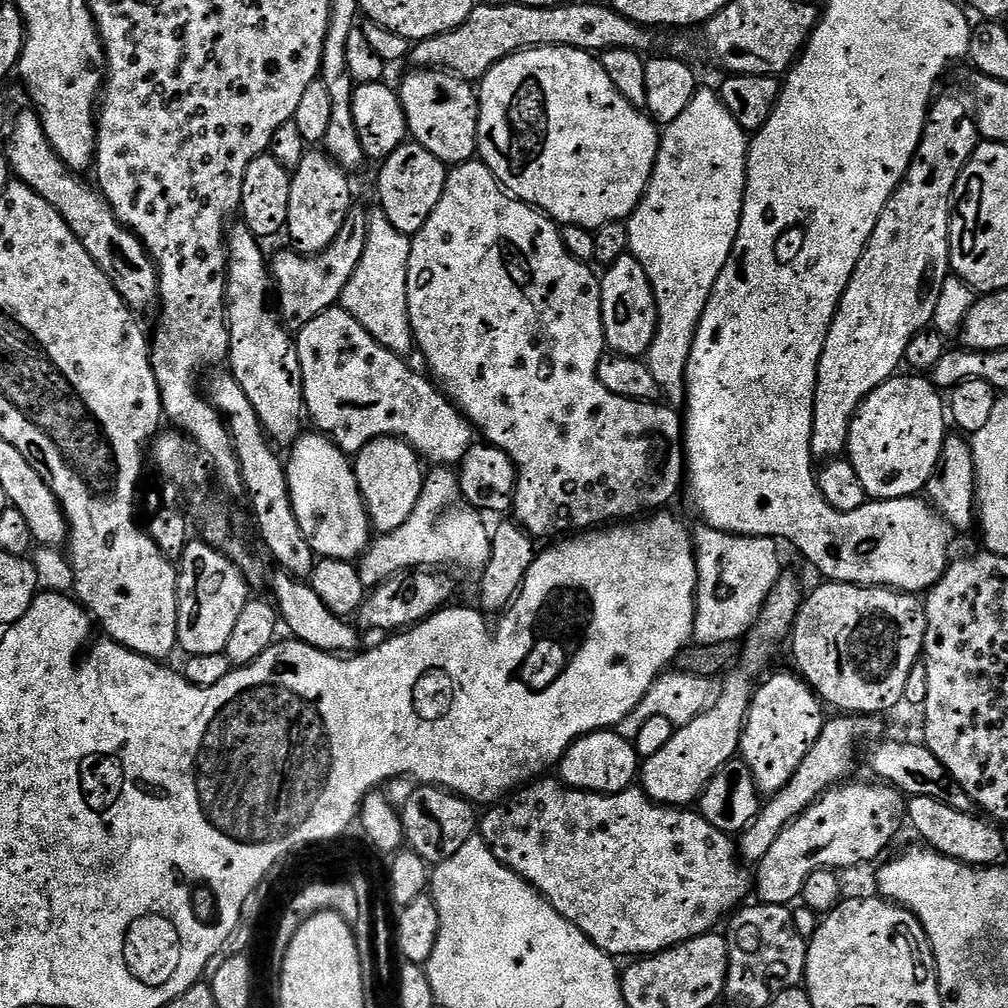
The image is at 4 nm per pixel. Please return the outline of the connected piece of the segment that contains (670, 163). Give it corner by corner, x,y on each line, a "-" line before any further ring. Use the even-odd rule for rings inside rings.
701,87
686,110
663,129
646,206
633,210
626,221
628,251
646,270
658,310
658,326
646,363
661,393
672,400
685,399
688,359
696,328
738,234
749,143
749,137
730,118
730,110
726,110
719,95

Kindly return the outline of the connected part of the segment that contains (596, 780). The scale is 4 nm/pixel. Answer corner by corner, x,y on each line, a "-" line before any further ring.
616,730
589,732
566,750
558,765
559,779
568,787
583,792
625,792
638,780
642,760
636,757
636,746
633,741
622,738

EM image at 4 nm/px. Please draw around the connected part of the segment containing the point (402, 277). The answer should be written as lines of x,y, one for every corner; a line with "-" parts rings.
369,211
362,262
358,262
338,301
339,307
348,311
383,348
401,358
414,348
408,317
408,267
413,246
410,237
390,226
390,218
384,212

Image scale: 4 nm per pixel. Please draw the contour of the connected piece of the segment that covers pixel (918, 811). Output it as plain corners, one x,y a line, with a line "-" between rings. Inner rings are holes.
913,796
906,804
906,820
921,836
923,843
952,860
961,860
963,864
973,866
992,866
1004,852
1004,836
995,828
995,823
987,819
979,820
979,815
962,810
954,810
946,806
946,802
938,802
938,798

